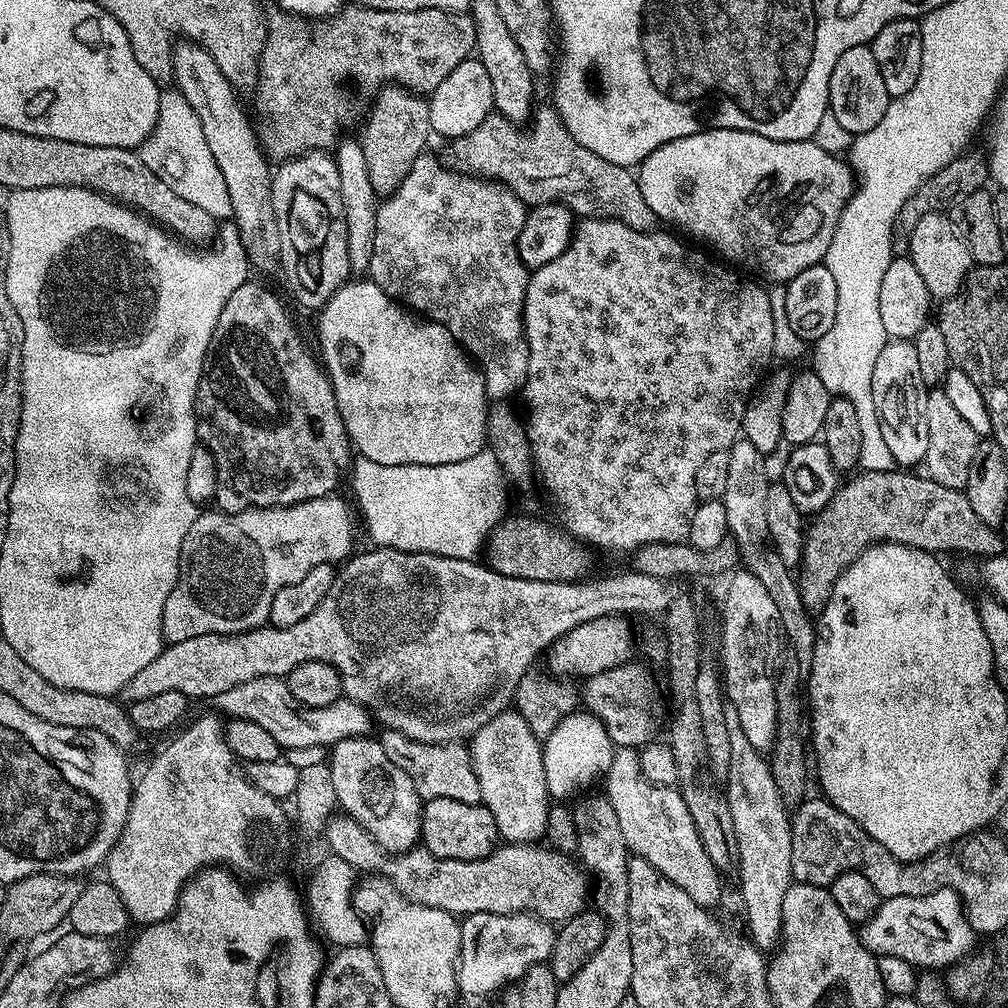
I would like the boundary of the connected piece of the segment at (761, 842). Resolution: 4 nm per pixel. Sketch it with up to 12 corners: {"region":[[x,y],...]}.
{"region":[[726,707],[722,780],[747,935],[780,943],[792,821],[769,759]]}

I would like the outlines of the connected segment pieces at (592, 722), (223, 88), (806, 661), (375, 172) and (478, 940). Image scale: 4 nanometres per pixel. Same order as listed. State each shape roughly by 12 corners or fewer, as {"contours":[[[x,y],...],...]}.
{"contours":[[[587,710],[568,713],[542,747],[548,795],[599,785],[614,751]],[[191,41],[173,49],[222,178],[243,255],[276,272],[273,173],[237,89]],[[730,449],[726,522],[739,559],[778,606],[801,677],[816,629],[800,585],[769,543],[765,453]],[[389,84],[359,137],[387,198],[433,135],[427,99]],[[530,912],[463,917],[456,984],[488,996],[551,961]]]}

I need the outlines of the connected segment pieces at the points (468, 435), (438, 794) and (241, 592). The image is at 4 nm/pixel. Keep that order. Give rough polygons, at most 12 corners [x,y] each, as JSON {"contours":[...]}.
{"contours":[[[352,278],[319,309],[335,415],[382,466],[485,451],[485,375]],[[384,730],[386,758],[421,800],[481,803],[463,743],[427,744]],[[340,494],[208,511],[182,542],[168,644],[269,623],[354,552]]]}

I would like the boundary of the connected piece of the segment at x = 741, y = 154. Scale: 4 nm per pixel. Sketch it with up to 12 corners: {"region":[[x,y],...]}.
{"region":[[706,128],[638,165],[657,221],[768,282],[823,261],[854,173]]}

